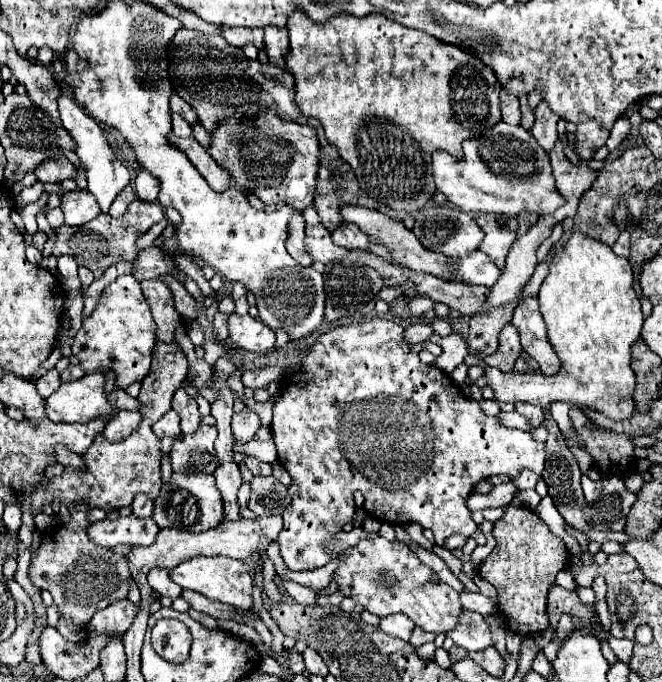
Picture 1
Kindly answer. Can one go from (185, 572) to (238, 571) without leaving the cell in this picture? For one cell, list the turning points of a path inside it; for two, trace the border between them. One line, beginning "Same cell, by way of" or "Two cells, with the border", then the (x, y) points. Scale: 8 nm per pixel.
Same cell, by way of (212, 577)

